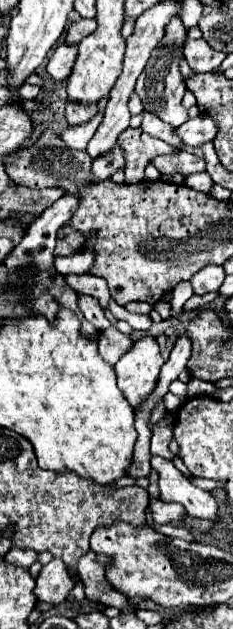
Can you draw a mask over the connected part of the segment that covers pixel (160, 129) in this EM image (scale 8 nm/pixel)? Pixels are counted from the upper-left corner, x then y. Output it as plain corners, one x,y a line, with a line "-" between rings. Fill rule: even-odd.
144,111
144,121
142,121
142,127
140,127
140,129
142,129
144,133
156,137
156,139
162,139
164,143
172,145
174,149
184,149
184,143
182,143
180,137
174,133
172,125
160,121
160,119
158,119
156,115
152,115
152,113
146,113
146,111

